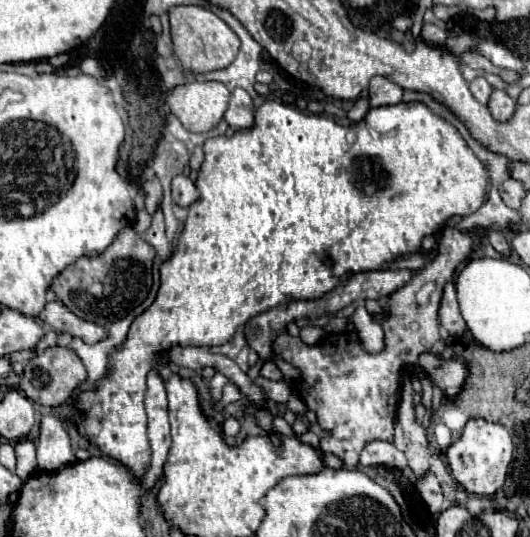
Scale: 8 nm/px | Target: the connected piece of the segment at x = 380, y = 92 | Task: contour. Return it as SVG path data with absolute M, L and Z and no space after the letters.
M374 77L370 81L370 105L380 107L380 105L396 105L402 101L402 89L394 85L386 77Z

